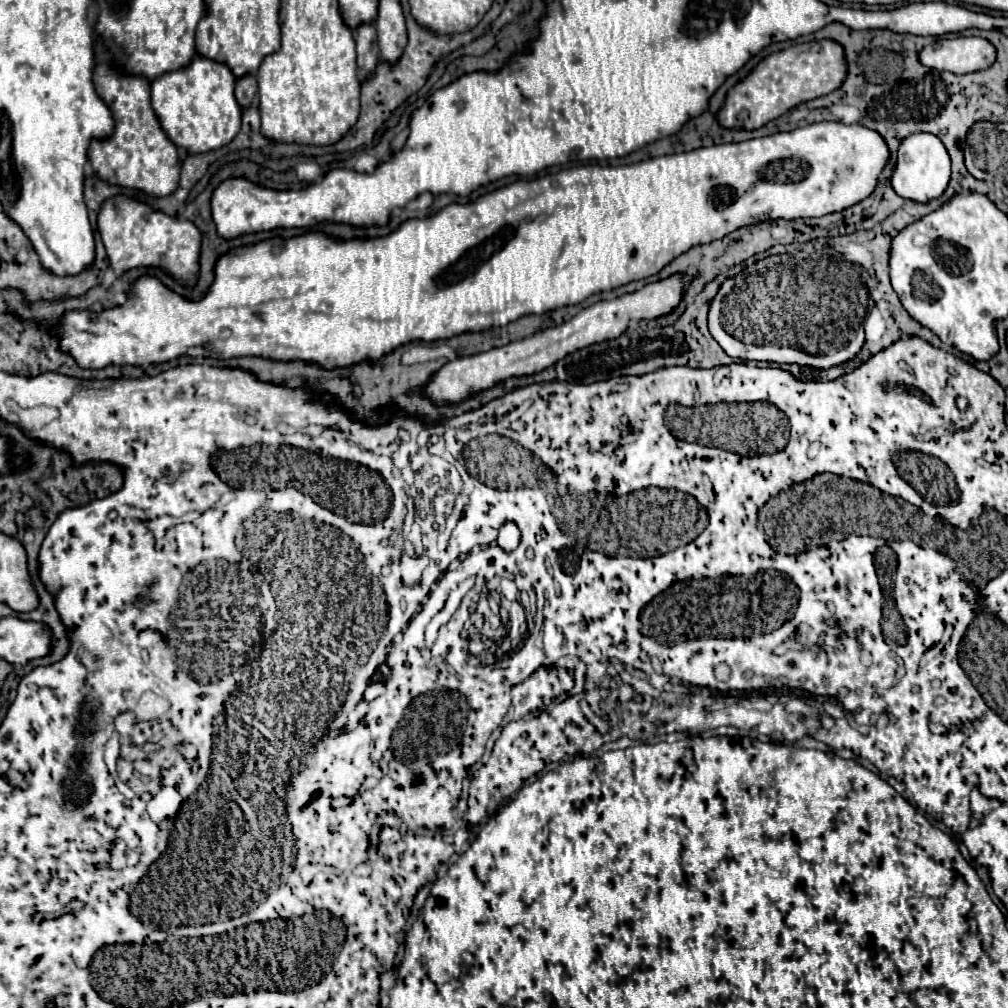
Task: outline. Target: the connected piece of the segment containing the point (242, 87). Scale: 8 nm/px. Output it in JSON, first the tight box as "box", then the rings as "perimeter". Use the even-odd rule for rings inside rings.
{"box":[236,74,258,108],"perimeter":[[[246,74],[236,80],[236,100],[242,108],[250,106],[256,100],[256,92],[258,92],[258,80],[254,74]]]}

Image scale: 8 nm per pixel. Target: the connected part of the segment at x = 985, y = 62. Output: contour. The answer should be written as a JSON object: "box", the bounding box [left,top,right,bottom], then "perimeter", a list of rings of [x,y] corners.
{"box":[918,38,996,74],"perimeter":[[[938,38],[918,52],[920,64],[934,70],[948,70],[954,74],[968,74],[990,66],[996,60],[994,46],[984,38]]]}

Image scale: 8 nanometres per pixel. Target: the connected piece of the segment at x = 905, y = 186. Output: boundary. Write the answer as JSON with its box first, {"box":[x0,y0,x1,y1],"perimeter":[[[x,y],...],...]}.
{"box":[890,132,950,202],"perimeter":[[[918,132],[902,140],[896,154],[896,166],[890,178],[890,184],[898,196],[910,198],[916,202],[928,202],[928,200],[938,198],[946,190],[948,180],[950,180],[950,156],[938,136]]]}

